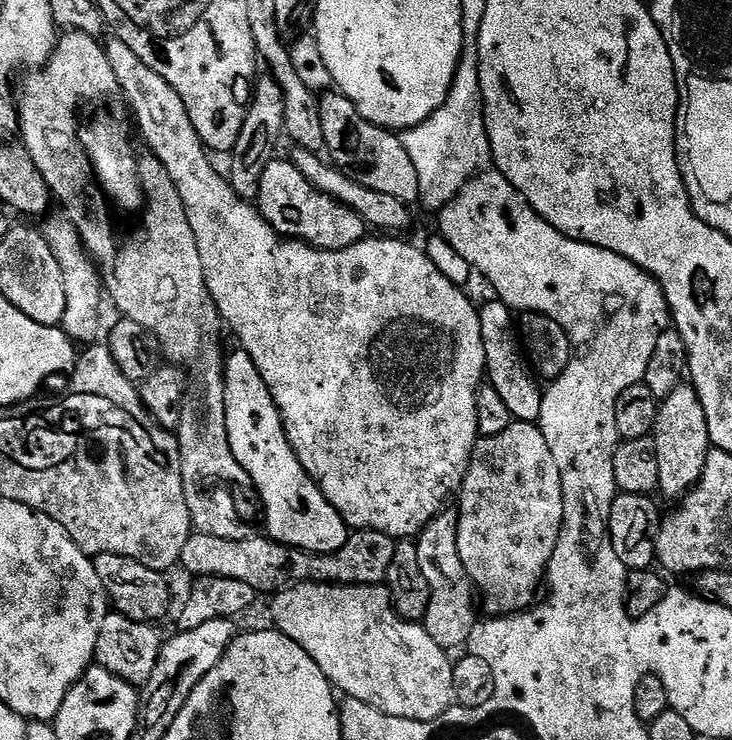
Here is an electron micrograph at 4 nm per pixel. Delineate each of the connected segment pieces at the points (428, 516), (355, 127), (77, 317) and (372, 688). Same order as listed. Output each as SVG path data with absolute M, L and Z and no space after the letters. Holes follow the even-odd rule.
M112 38L107 41L106 47L108 49L108 57L110 58L110 67L114 69L114 78L118 78L118 86L120 87L123 99L128 99L128 104L132 107L132 112L136 115L136 124L140 127L140 132L144 135L144 140L148 143L147 151L160 159L162 166L166 166L166 174L170 174L170 178L174 178L174 186L178 186L178 194L182 198L182 206L186 206L186 218L190 218L190 230L194 230L194 242L198 242L198 254L202 254L202 270L204 271L204 277L206 278L206 286L210 290L210 294L214 298L214 302L218 306L220 311L221 321L225 325L228 324L232 327L234 335L240 339L239 347L246 354L250 354L250 358L254 358L254 366L258 366L258 374L262 374L262 382L266 382L266 386L270 390L270 394L274 398L274 402L278 406L280 411L280 417L284 423L284 429L288 435L288 441L290 446L294 450L294 454L298 458L298 462L304 467L310 474L310 478L318 485L322 490L322 494L330 502L330 506L334 506L334 510L338 510L338 514L348 523L349 529L359 530L361 528L369 528L370 530L378 530L382 534L391 536L393 538L416 538L419 537L420 531L423 530L427 524L430 523L433 518L436 517L440 512L443 512L446 505L449 503L448 495L455 493L459 489L460 484L464 481L464 475L468 469L468 463L472 461L472 451L476 449L476 442L480 436L478 430L478 390L485 383L486 373L484 367L486 366L486 350L482 346L482 326L480 325L480 313L477 305L471 304L468 301L467 291L463 287L456 285L454 282L450 282L450 279L446 278L445 274L435 268L434 262L427 256L425 249L418 246L415 248L412 244L407 244L404 240L371 240L371 238L365 238L359 240L354 246L350 246L346 250L338 250L337 252L327 252L321 248L313 248L310 244L305 244L303 240L289 240L287 238L281 238L275 230L266 222L263 214L261 214L259 207L255 203L247 200L241 200L236 195L236 191L232 189L231 184L228 183L227 179L222 175L218 169L212 165L213 157L210 155L209 149L205 148L204 144L198 138L198 130L194 130L194 122L190 122L190 114L186 114L186 106L182 106L182 98L178 98L178 94L174 90L174 86L170 86L170 82L166 82L166 78L162 78L162 74L154 74L154 70L150 70L150 66L146 66L146 62L142 62L142 58L138 58L138 54L134 54L134 50L130 50L130 46L126 46L126 42ZM264 264L272 264L272 269L268 272L268 288L264 288ZM280 284L297 284L300 288L305 288L306 291L312 292L305 300L300 300L296 304L296 308L300 312L312 312L315 308L321 308L322 311L328 312L328 324L332 329L329 332L312 332L308 336L308 340L312 344L324 343L320 349L315 352L312 348L307 348L304 344L283 344L280 341Z
M328 90L319 97L320 118L322 130L325 134L324 147L330 157L331 163L347 173L354 182L360 183L362 187L376 190L379 193L390 194L398 198L406 205L412 206L420 199L418 194L418 170L414 170L414 162L410 162L410 154L402 146L400 136L387 129L374 126L358 114L358 110L338 90Z
M63 214L51 216L43 221L45 224L42 225L42 231L50 250L54 250L54 259L62 269L62 287L66 290L66 314L62 314L64 333L77 345L95 345L101 339L100 307L106 304L104 281L99 268L85 250L78 230L69 222L68 217Z
M292 584L291 586L275 593L272 600L272 620L275 631L282 632L286 638L298 642L314 662L326 674L326 678L332 684L337 693L343 694L349 700L366 702L378 710L382 710L386 715L393 715L394 718L416 719L418 722L426 722L438 718L444 711L452 707L456 698L454 694L454 674L452 673L453 661L448 660L449 653L430 638L430 634L424 629L423 623L409 622L403 620L392 607L392 598L388 594L387 587L371 584L370 586L358 586L357 584Z

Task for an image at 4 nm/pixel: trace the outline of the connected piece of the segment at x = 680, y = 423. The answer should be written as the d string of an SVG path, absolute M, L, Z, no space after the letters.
M681 382L665 400L659 401L659 406L656 427L651 434L654 446L658 446L658 492L676 502L700 481L712 439L706 426L706 410L702 410L702 402L691 383Z

